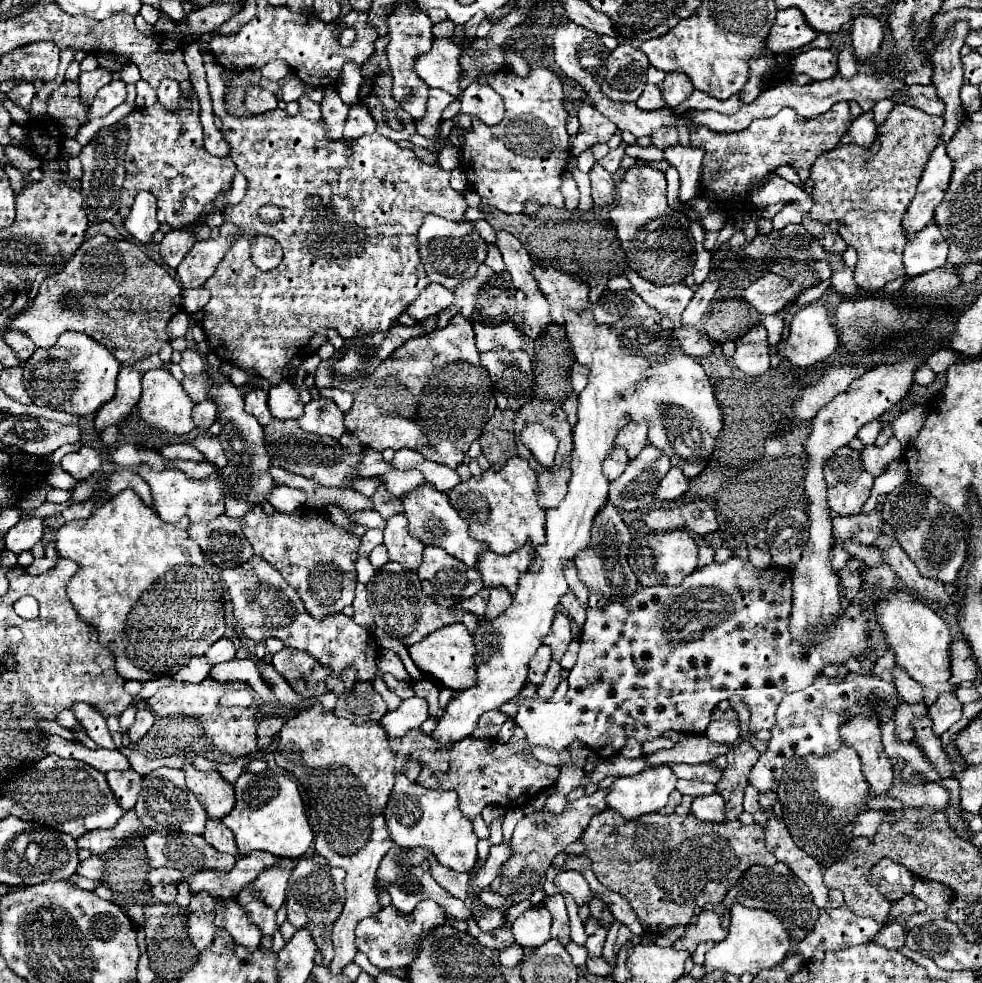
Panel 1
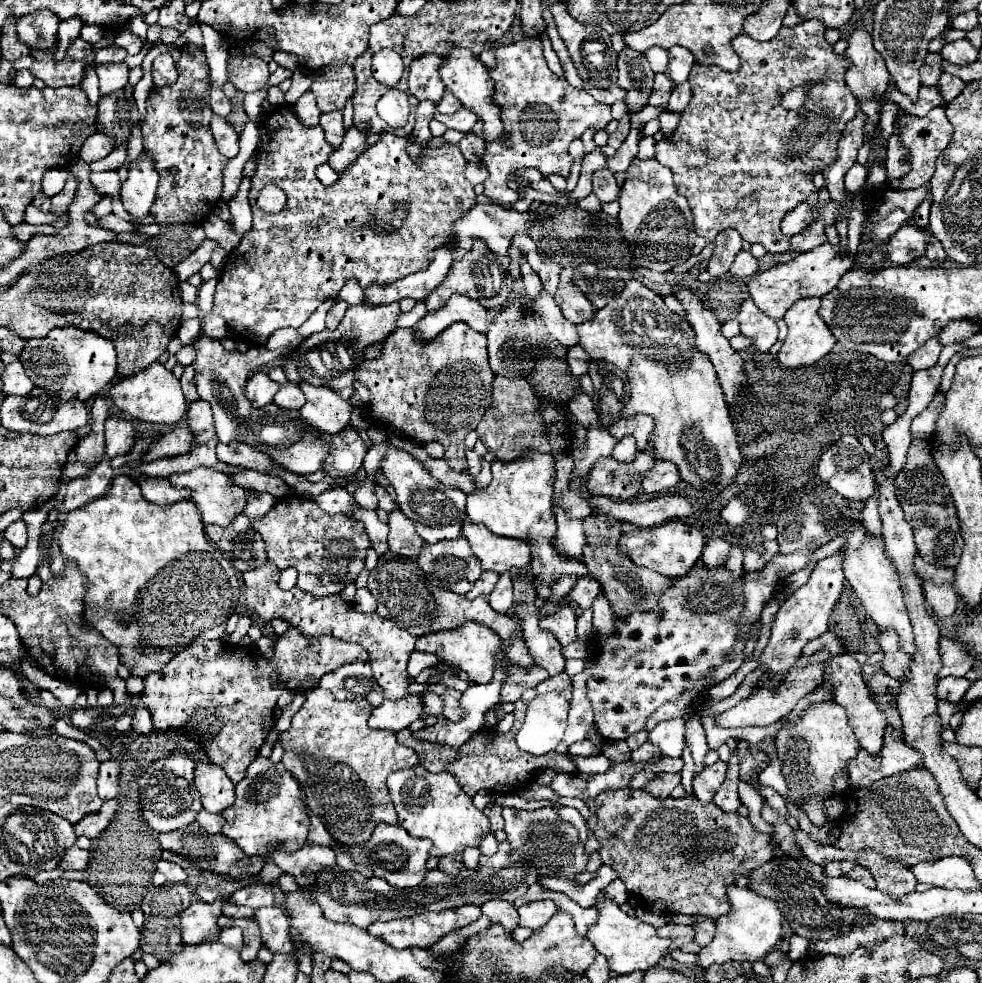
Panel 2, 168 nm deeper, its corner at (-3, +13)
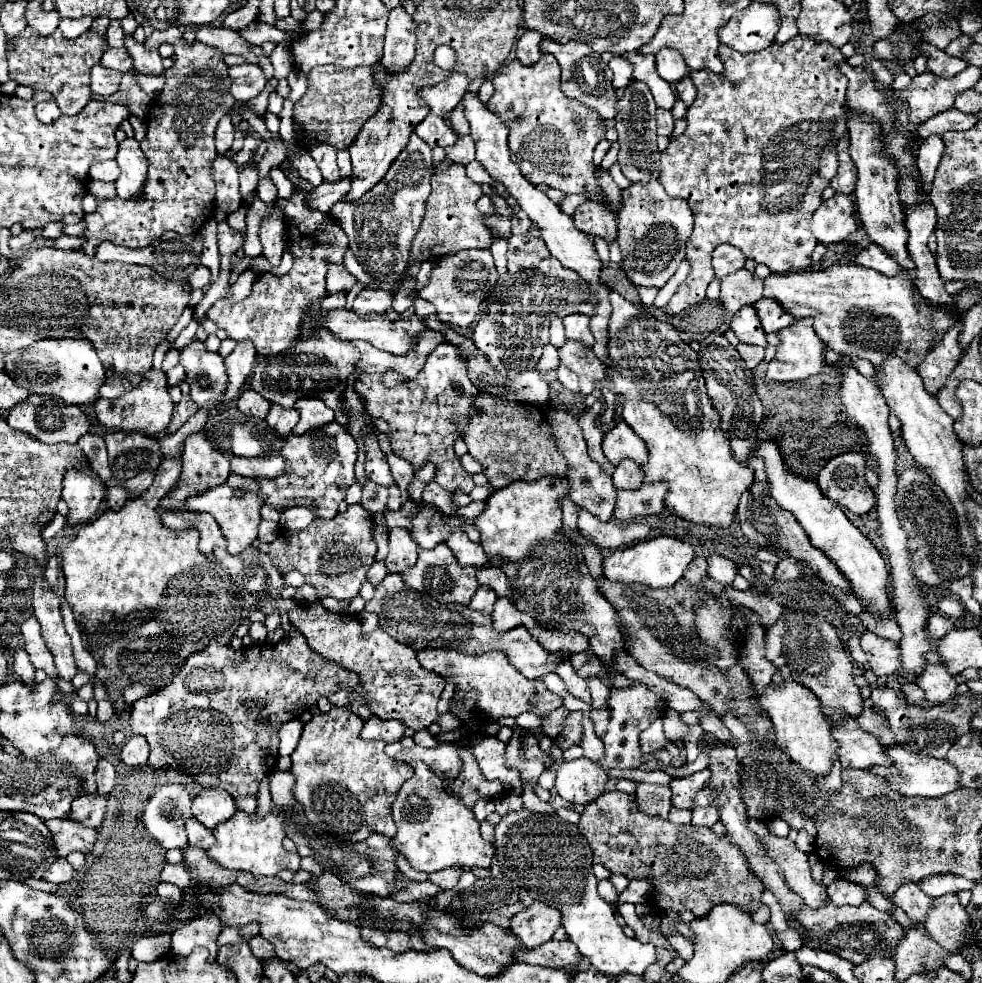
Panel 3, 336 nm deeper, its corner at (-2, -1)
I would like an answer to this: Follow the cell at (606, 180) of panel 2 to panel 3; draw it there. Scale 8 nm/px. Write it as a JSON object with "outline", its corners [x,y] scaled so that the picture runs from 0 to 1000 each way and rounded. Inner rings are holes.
{"outline":[[[597,204],[582,219],[589,233],[599,239],[611,239],[619,247],[627,241],[627,221],[615,204]]]}

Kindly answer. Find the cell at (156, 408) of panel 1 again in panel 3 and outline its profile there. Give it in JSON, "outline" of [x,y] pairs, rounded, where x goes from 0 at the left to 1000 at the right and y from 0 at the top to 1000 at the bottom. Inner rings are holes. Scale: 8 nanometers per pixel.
{"outline":[[[165,375],[149,377],[145,390],[136,398],[126,400],[124,404],[118,404],[118,406],[104,406],[102,404],[98,408],[98,424],[104,432],[108,432],[112,436],[124,436],[124,438],[143,438],[149,443],[167,440],[173,430],[175,418],[177,418],[177,410],[171,400],[169,381]]]}

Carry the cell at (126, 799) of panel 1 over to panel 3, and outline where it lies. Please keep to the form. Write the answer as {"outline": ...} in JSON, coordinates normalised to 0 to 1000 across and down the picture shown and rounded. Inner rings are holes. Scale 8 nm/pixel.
{"outline":[[[90,807],[90,809],[81,809],[79,813],[75,813],[73,817],[73,825],[71,825],[71,833],[79,835],[84,839],[104,839],[106,835],[106,827],[108,827],[108,815],[110,809],[104,807]]]}

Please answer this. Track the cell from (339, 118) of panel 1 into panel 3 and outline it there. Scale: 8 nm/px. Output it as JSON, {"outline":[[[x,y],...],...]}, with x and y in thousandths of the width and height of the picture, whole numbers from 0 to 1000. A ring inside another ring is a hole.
{"outline":[[[320,145],[316,150],[316,158],[324,166],[330,184],[340,184],[346,180],[344,168],[342,168],[342,152],[336,145]]]}

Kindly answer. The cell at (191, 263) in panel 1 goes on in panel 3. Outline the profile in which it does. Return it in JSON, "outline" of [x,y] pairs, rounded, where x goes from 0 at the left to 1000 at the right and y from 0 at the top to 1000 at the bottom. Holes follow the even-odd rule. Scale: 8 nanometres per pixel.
{"outline":[[[253,168],[244,174],[244,198],[246,202],[251,202],[253,198],[257,198],[261,194],[263,188],[263,176],[259,168]]]}

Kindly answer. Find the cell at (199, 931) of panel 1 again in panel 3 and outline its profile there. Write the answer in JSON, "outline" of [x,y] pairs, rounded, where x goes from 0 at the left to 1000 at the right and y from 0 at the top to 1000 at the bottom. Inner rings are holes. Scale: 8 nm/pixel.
{"outline":[[[212,927],[193,937],[189,937],[183,945],[175,949],[175,967],[179,972],[193,972],[198,963],[210,963],[214,967],[214,978],[220,978],[222,969],[222,951],[224,951],[224,935],[220,929]]]}

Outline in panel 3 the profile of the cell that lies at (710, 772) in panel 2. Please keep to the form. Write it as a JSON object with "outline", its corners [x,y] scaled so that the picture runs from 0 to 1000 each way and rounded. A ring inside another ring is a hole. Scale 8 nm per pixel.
{"outline":[[[711,784],[703,790],[697,792],[686,792],[684,795],[684,819],[690,823],[705,823],[707,821],[707,811],[713,803],[717,803],[723,795],[723,784]]]}

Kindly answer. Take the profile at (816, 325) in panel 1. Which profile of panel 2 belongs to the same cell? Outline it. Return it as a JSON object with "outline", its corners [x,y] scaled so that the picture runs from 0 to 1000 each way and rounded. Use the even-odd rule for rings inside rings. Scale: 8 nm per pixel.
{"outline":[[[816,304],[799,318],[799,329],[803,333],[803,341],[791,359],[791,367],[797,373],[818,373],[818,371],[832,369],[836,363],[840,363],[848,355],[850,343],[846,341],[840,327],[834,322],[834,318],[832,318],[834,310],[836,310],[836,304]]]}

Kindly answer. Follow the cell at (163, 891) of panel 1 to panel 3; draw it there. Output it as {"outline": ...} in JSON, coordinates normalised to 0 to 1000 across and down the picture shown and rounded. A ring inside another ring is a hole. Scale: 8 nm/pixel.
{"outline":[[[181,878],[181,880],[169,880],[167,884],[165,884],[165,896],[167,898],[175,898],[175,900],[179,900],[181,904],[189,904],[189,902],[193,902],[193,888],[189,886],[189,882],[187,882],[187,878]]]}

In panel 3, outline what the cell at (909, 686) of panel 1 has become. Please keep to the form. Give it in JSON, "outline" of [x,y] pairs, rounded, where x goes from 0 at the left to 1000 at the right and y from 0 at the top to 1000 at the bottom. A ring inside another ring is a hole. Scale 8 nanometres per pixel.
{"outline":[[[890,644],[878,646],[876,648],[876,656],[880,660],[880,664],[884,666],[884,674],[886,681],[898,689],[898,687],[908,687],[916,681],[919,677],[919,662],[910,652],[904,650],[896,650]]]}

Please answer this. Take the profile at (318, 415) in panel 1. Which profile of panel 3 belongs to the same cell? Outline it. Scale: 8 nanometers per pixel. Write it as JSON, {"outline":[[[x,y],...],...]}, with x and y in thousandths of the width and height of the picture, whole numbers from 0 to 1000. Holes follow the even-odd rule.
{"outline":[[[303,406],[299,414],[305,420],[303,432],[297,436],[299,443],[310,443],[318,436],[326,436],[340,428],[340,418],[334,416],[328,406]]]}

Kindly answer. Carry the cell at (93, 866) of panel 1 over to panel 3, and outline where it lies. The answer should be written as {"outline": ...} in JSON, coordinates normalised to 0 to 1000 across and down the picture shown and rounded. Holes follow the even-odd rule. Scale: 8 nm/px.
{"outline":[[[59,872],[59,874],[47,884],[45,894],[51,896],[51,898],[69,898],[69,896],[73,896],[75,888],[77,888],[75,882],[73,882],[65,872]]]}

